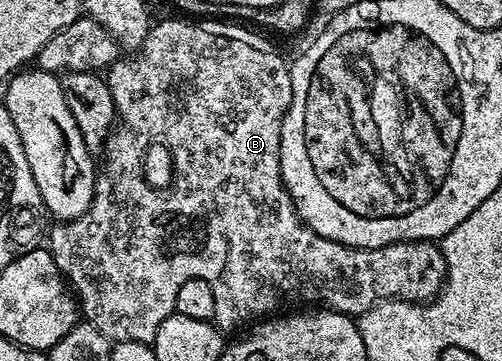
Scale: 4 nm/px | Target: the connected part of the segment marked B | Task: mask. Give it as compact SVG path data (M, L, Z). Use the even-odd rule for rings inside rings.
M176 16L180 18L168 18L165 22L160 22L149 29L148 35L144 37L144 44L139 52L133 53L131 56L117 57L116 61L108 67L106 71L106 81L110 88L110 96L114 100L114 108L116 109L116 117L118 119L113 131L108 136L108 141L104 144L102 157L104 157L104 166L102 162L102 172L96 176L96 195L90 204L90 208L82 216L78 216L72 222L56 224L56 227L49 229L46 234L46 248L54 256L56 267L60 269L61 274L70 283L71 289L74 291L75 297L78 299L79 309L82 311L83 321L88 322L94 328L98 328L98 332L102 332L102 336L106 336L109 342L115 344L117 342L146 342L149 344L155 343L156 330L162 324L162 320L166 320L170 315L176 313L176 297L178 296L178 288L182 288L182 284L186 284L186 280L206 280L206 284L210 284L210 288L214 292L214 304L216 305L216 317L214 325L221 332L229 332L235 326L247 327L249 324L255 323L257 320L263 320L269 316L275 315L277 312L283 311L287 302L316 302L321 307L334 310L338 314L346 314L349 316L359 316L366 313L377 302L383 302L390 298L400 298L403 302L426 303L434 299L444 286L444 280L447 276L446 260L443 258L441 247L435 241L425 240L422 242L395 242L389 246L382 248L374 248L373 250L363 250L362 248L354 248L353 246L343 246L329 238L323 238L313 232L309 226L305 226L300 221L300 216L296 212L296 206L292 203L292 198L288 194L288 190L284 187L284 182L280 179L280 133L282 132L282 120L286 116L286 112L290 108L290 100L292 99L292 71L289 63L284 63L284 58L280 54L275 54L272 51L272 46L263 38L265 35L251 34L249 27L244 24L233 24L228 20L189 20L184 16ZM151 142L165 142L168 145L168 150L172 153L172 166L176 169L176 179L173 180L172 186L176 191L173 194L159 194L154 187L148 186L148 182L144 179L144 153L148 150L148 145Z

